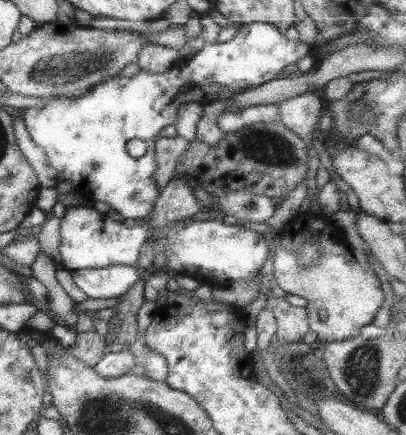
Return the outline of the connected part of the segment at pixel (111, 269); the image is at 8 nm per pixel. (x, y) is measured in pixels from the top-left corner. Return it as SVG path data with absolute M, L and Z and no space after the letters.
M111 265L72 271L76 288L91 299L110 299L124 295L144 273L129 265Z

